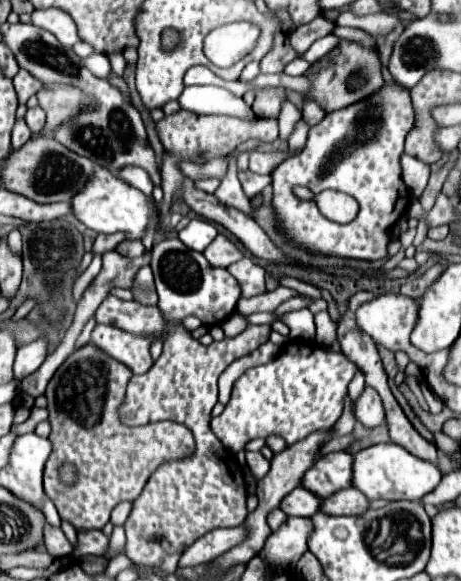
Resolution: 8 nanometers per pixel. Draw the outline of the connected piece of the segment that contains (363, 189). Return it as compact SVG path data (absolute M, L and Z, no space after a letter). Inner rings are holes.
M397 81L385 83L375 97L327 113L315 129L309 131L305 149L273 171L273 207L277 227L293 245L325 255L377 261L387 257L389 229L405 215L409 189L401 177L401 155L407 133L415 127L415 109L409 89ZM303 185L319 195L323 189L343 191L359 203L357 217L347 223L335 223L321 215L317 203L297 203L293 187Z

